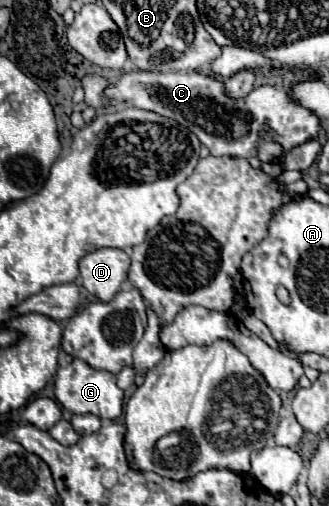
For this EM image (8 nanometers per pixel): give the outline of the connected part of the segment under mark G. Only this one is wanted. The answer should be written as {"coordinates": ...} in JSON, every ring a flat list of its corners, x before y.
{"coordinates":[[73,358,73,362,61,368,53,378,55,400,73,414,95,414,101,420,115,420,123,412,125,392,117,386,115,374,107,370,95,370,85,360]]}

